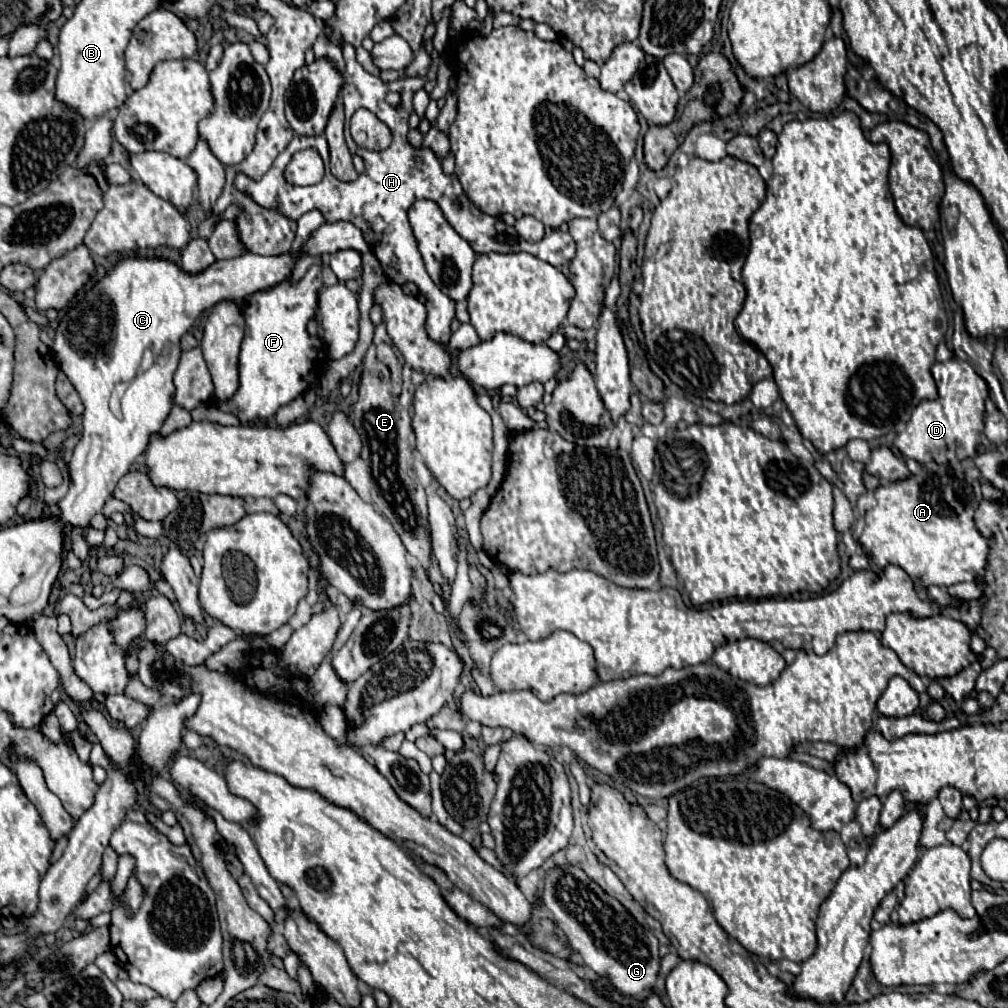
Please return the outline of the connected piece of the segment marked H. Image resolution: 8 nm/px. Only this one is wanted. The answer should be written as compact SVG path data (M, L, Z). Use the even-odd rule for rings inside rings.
M343 44L343 58L345 58L345 66L347 70L344 72L343 84L343 106L345 115L344 137L347 140L347 146L353 154L361 156L365 162L365 174L361 174L355 182L339 182L329 170L329 155L325 144L324 135L318 136L299 136L295 134L293 140L289 142L289 146L275 158L273 166L269 168L269 172L261 178L261 180L253 180L243 172L237 172L235 176L235 188L251 194L251 198L263 206L263 208L271 208L277 210L279 214L291 218L291 220L299 220L305 212L309 210L319 210L327 222L339 222L339 220L347 220L353 222L357 228L361 228L367 244L371 246L373 254L379 258L385 276L391 282L397 284L405 284L405 282L415 282L421 296L425 296L425 304L427 304L427 336L439 344L447 344L451 338L451 320L455 316L455 302L443 294L433 280L429 278L422 256L417 250L417 242L413 236L413 230L409 226L407 220L407 210L409 206L419 200L419 198L429 198L435 200L439 204L439 208L443 210L445 218L449 220L449 224L459 230L459 234L471 244L471 248L477 254L487 254L487 252L529 252L549 264L553 264L555 268L561 268L565 264L569 264L575 256L575 242L567 232L561 230L553 230L549 236L545 236L543 240L531 244L527 240L523 240L513 226L507 226L505 222L501 222L499 218L493 218L489 214L483 214L479 208L475 208L463 194L461 184L457 180L457 176L447 176L441 170L441 162L437 160L437 156L427 150L427 148L411 148L407 142L407 118L413 112L413 94L417 90L423 88L423 78L405 78L405 80L395 80L391 84L383 84L381 78L365 72L361 68L361 64L355 60L355 48L351 44ZM389 90L395 90L401 94L401 104L399 106L391 106L385 100L385 94ZM357 108L367 108L371 110L383 124L389 124L389 130L393 134L393 142L389 144L389 148L375 152L375 150L367 150L355 144L355 140L351 138L349 132L349 120L351 116L357 112ZM303 148L317 148L323 156L325 175L323 182L315 184L315 186L291 186L283 180L283 170L287 166L287 162L291 160L293 152L299 152Z

